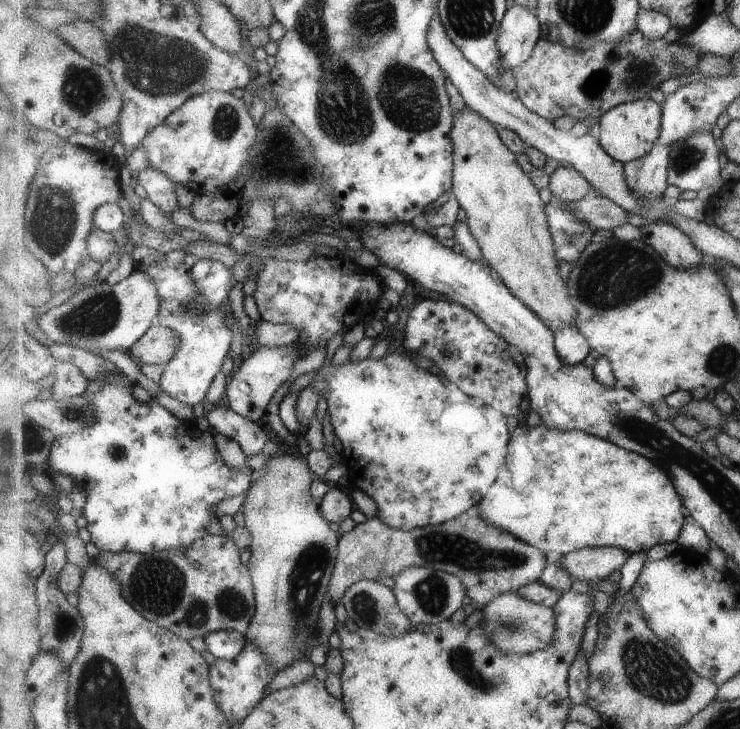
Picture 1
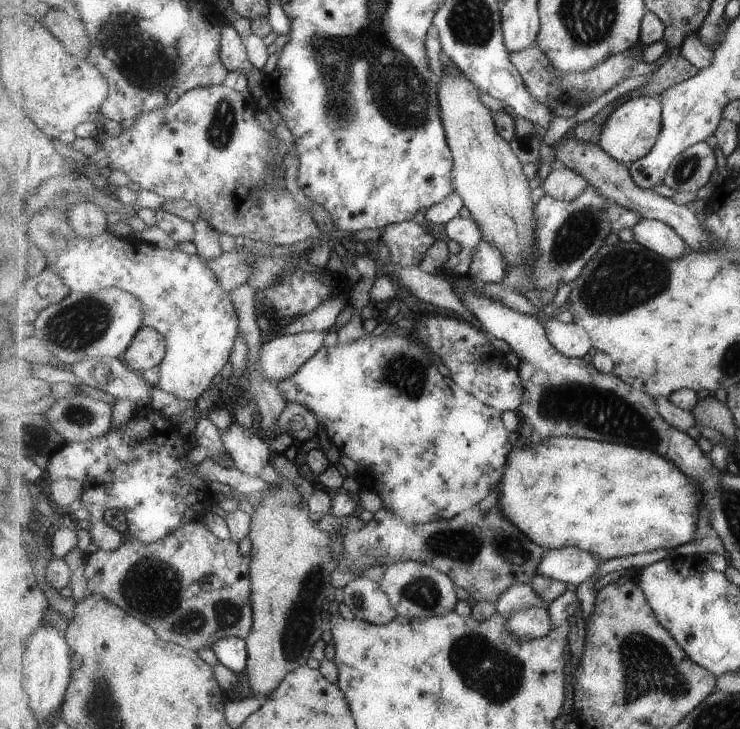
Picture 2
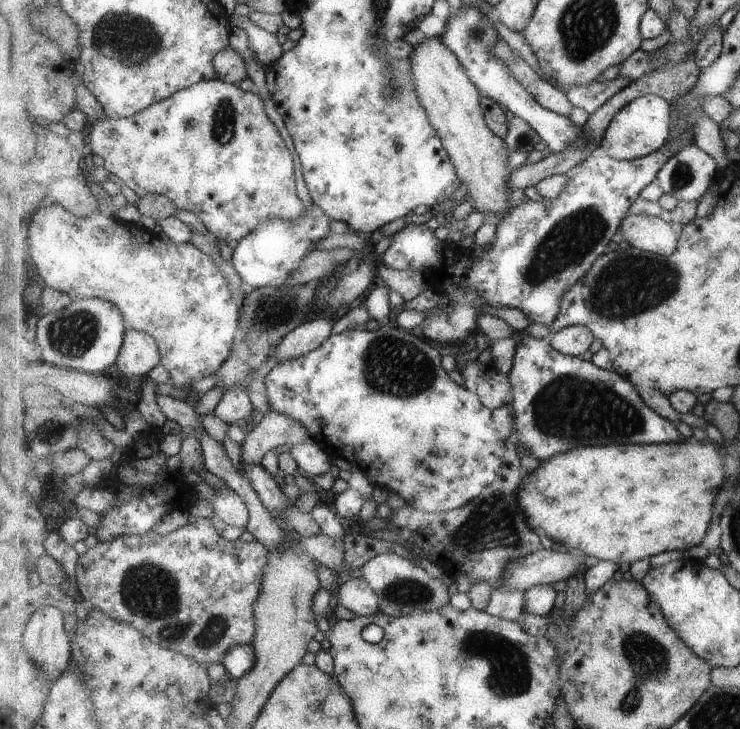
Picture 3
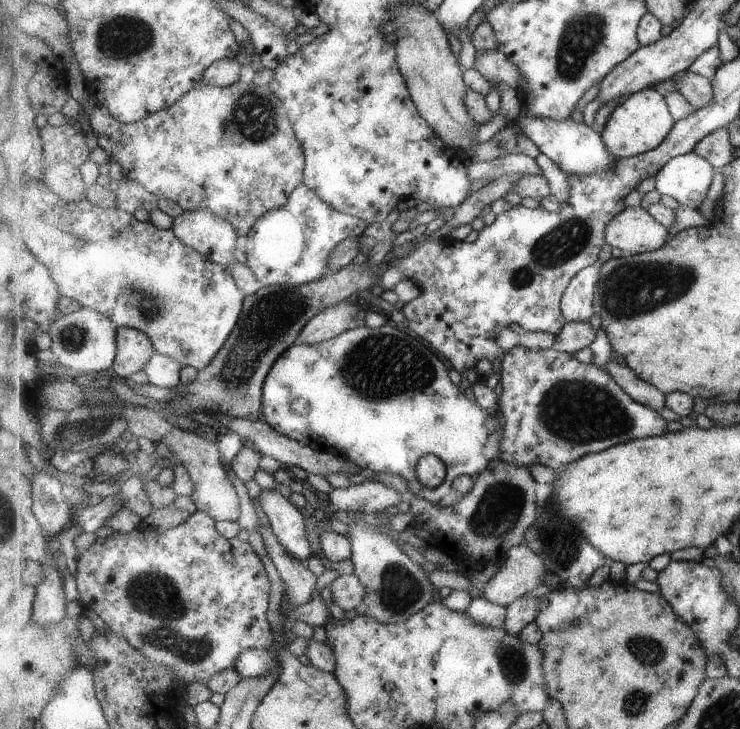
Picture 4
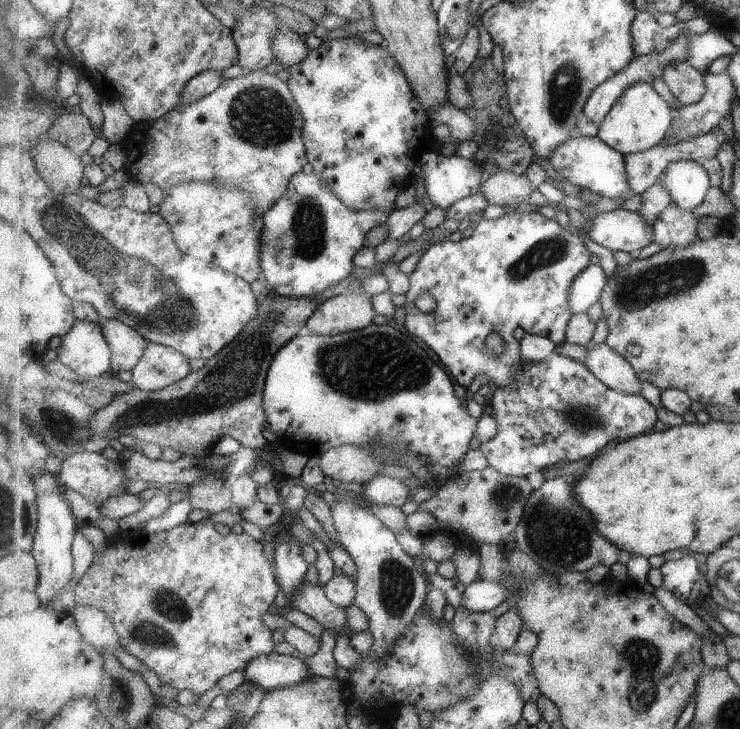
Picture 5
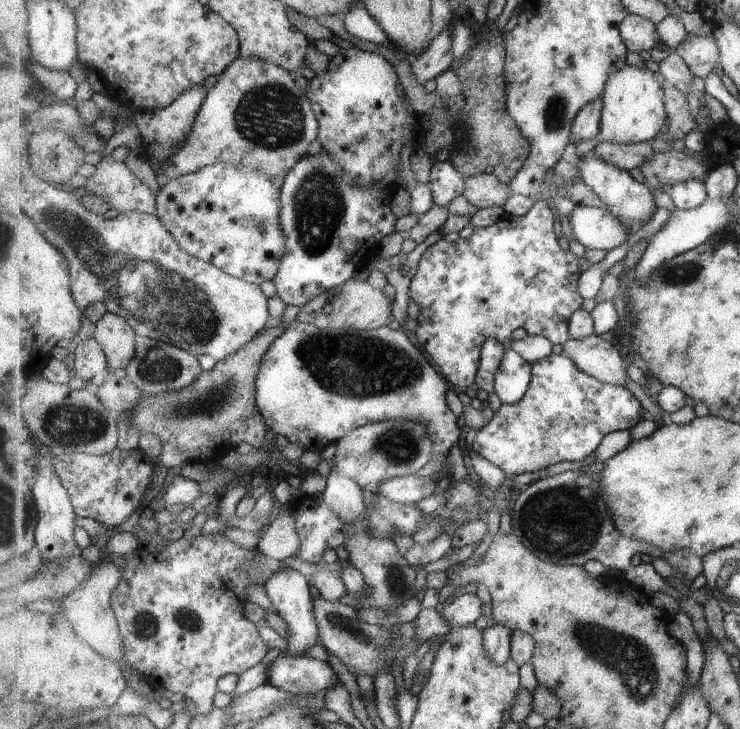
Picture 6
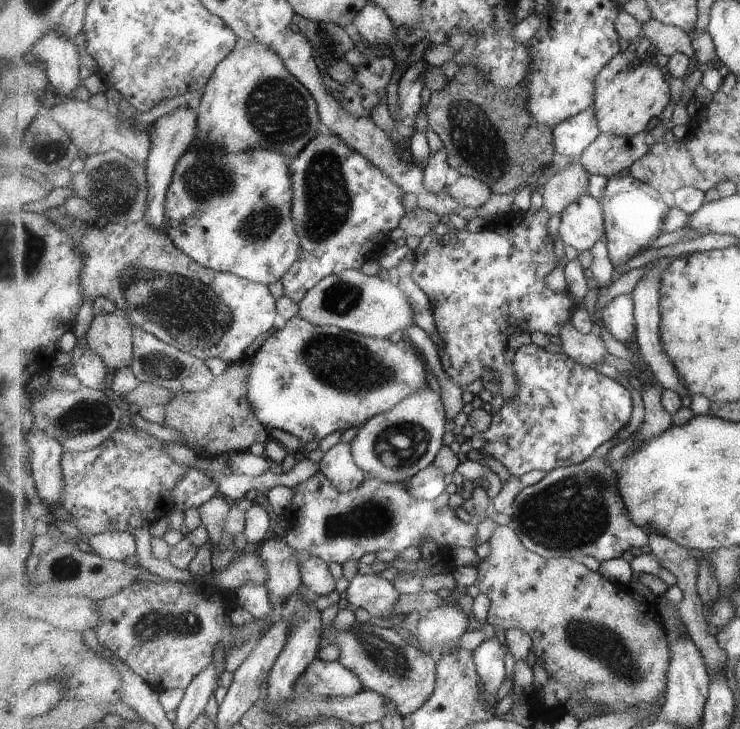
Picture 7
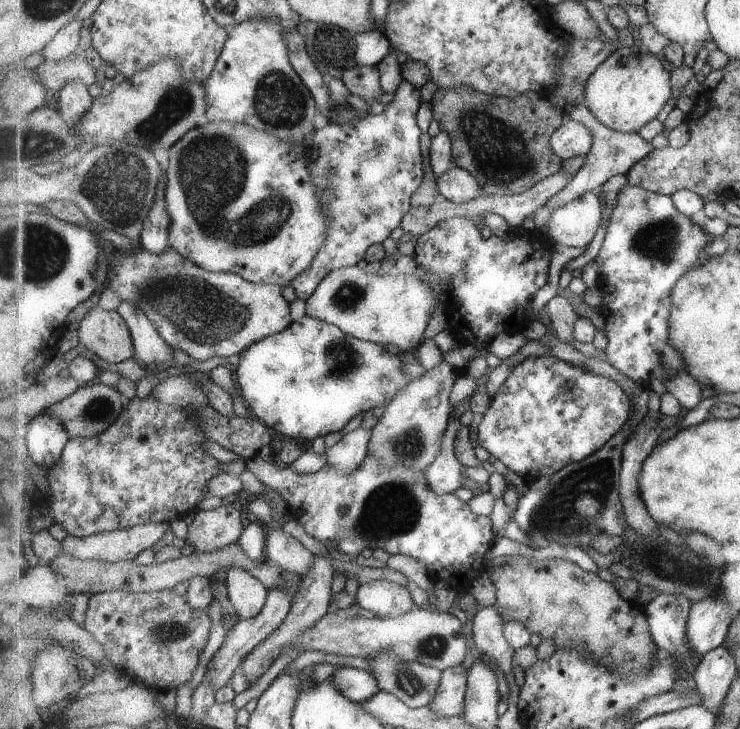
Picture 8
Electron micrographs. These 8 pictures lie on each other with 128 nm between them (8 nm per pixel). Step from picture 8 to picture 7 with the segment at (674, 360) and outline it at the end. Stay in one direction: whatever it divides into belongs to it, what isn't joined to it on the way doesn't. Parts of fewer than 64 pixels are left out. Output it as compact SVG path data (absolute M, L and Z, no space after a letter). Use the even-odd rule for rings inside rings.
M631 174L611 176L601 194L601 204L606 216L608 256L614 268L627 266L633 258L653 246L663 234L665 220L671 214L671 206L663 200L661 193ZM631 294L619 295L600 310L599 317L606 330L625 346L633 344L637 333L635 301Z

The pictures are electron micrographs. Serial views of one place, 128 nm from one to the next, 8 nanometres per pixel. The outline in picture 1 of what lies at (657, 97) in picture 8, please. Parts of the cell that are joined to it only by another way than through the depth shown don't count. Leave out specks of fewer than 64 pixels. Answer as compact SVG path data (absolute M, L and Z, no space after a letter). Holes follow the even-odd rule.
M642 98L635 102L621 103L615 108L608 110L599 120L596 135L615 160L626 165L628 162L647 156L658 142L662 131L662 104L657 104L650 98Z

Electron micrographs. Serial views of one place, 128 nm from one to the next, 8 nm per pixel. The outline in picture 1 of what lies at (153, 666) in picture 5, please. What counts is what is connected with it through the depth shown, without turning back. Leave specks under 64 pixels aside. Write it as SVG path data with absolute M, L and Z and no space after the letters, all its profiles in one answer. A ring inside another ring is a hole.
M209 533L195 540L191 546L179 550L166 550L153 554L100 551L95 559L101 568L113 572L113 576L121 582L123 596L134 605L137 612L142 613L147 620L155 621L159 626L190 641L193 638L205 638L207 634L217 630L239 631L244 635L249 632L257 612L256 594L250 567L243 564L241 553L242 550L238 544L235 544L232 536L225 538Z

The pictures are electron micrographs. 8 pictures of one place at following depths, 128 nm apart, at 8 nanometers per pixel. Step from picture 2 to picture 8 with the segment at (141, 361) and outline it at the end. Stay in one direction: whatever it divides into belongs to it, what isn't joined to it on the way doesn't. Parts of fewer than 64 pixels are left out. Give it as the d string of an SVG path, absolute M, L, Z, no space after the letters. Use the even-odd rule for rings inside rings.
M94 306L77 329L81 344L111 364L134 358L136 354L130 328L118 310Z

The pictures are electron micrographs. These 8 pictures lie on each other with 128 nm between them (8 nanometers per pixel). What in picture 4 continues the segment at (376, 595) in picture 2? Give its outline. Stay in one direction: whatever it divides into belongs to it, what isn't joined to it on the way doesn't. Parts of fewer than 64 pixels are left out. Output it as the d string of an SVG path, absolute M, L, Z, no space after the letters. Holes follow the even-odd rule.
M356 574L339 575L330 584L330 588L331 598L343 611L357 611L367 596L367 590Z

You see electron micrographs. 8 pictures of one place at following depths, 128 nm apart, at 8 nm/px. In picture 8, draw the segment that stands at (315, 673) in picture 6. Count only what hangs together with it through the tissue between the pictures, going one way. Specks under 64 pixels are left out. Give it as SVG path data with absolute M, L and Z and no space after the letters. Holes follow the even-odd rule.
M339 668L331 674L329 680L333 680L337 690L353 702L367 702L369 698L373 698L382 692L377 678L371 672L363 669Z

